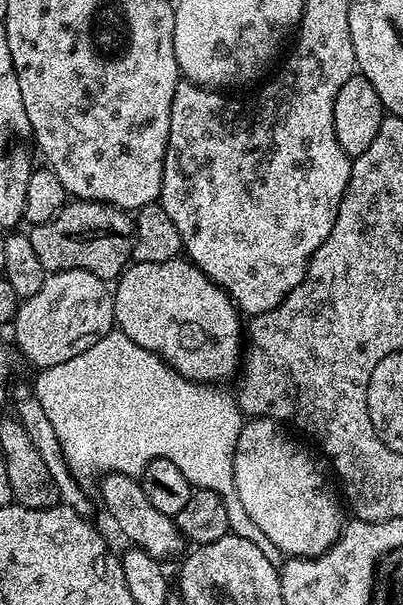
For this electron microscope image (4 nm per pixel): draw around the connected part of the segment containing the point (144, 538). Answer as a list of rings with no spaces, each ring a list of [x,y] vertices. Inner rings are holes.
[[[112,471],[104,474],[99,483],[99,493],[103,497],[103,507],[111,514],[115,527],[128,540],[128,544],[149,553],[149,557],[160,561],[168,561],[174,555],[184,554],[185,540],[177,529],[172,516],[161,513],[145,497],[145,489],[142,482],[134,475],[123,475],[120,471]]]

